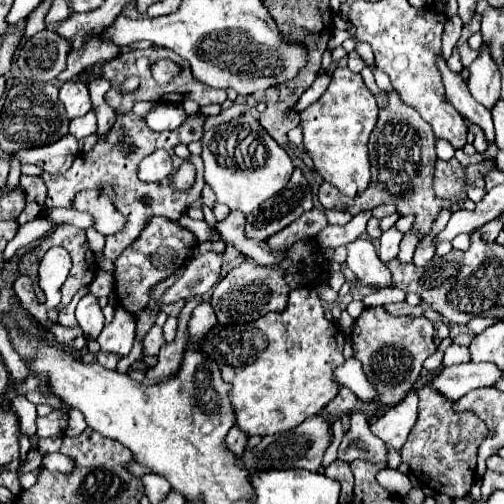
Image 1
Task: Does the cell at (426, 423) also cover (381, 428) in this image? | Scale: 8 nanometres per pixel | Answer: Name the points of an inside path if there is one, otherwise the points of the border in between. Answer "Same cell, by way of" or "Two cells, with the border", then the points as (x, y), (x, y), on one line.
Two cells, with the border (401, 451), (418, 418), (417, 391)

